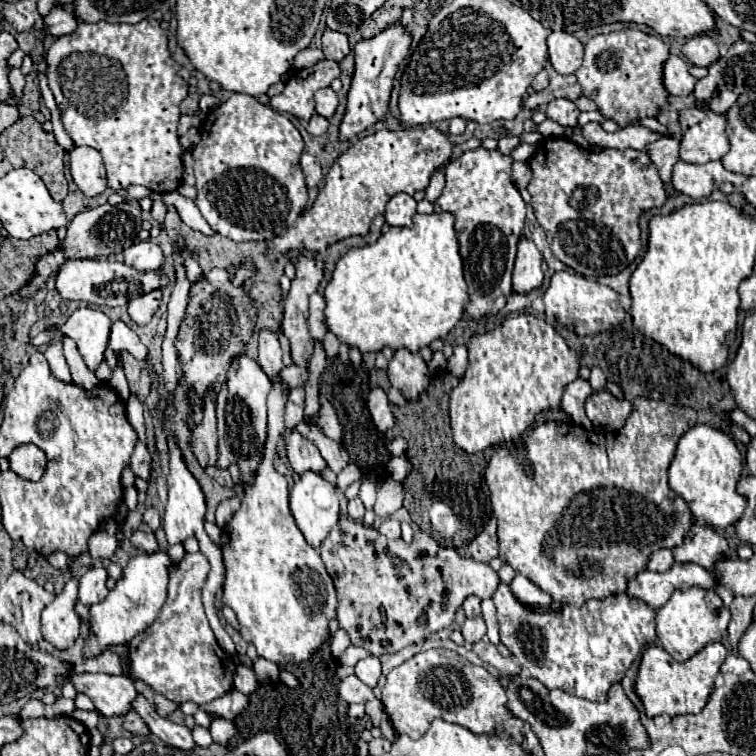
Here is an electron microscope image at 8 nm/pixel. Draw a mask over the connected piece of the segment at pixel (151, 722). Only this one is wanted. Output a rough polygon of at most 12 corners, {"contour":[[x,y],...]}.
{"contour":[[142,695],[134,711],[166,745],[196,749],[184,725],[160,717]]}

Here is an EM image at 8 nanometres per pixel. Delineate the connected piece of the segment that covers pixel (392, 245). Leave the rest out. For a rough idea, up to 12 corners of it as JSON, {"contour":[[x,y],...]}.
{"contour":[[454,217],[350,247],[324,323],[360,353],[418,353],[462,319]]}

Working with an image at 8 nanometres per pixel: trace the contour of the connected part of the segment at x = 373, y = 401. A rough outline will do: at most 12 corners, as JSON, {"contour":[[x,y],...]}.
{"contour":[[384,389],[370,391],[368,411],[380,433],[394,427]]}

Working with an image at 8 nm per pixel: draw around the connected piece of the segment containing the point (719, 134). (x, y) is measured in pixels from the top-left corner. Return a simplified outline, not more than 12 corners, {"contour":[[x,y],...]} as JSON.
{"contour":[[726,117],[706,119],[684,131],[680,159],[702,165],[706,155],[726,155]]}

